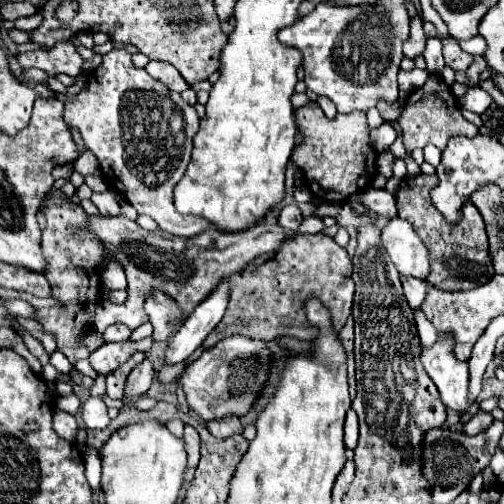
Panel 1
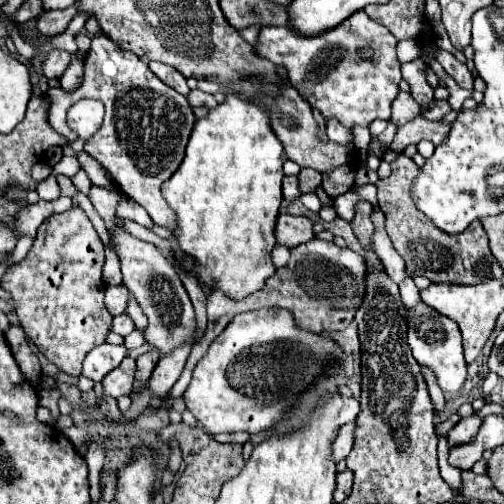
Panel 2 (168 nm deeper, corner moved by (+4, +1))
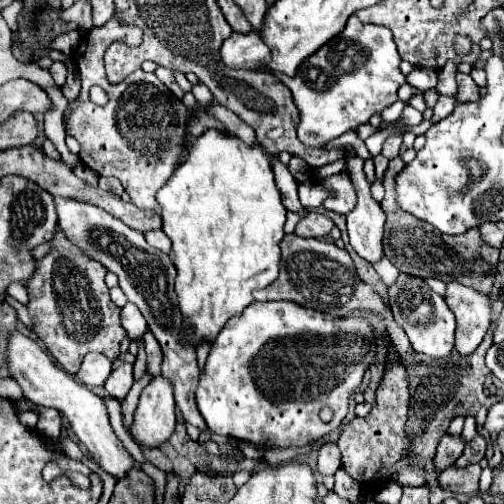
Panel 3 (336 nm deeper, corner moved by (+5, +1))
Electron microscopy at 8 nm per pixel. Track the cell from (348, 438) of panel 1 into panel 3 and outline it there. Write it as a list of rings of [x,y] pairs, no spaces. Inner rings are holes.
[[[327,443],[319,449],[317,457],[317,471],[321,475],[335,475],[335,471],[341,467],[341,451],[335,443]]]

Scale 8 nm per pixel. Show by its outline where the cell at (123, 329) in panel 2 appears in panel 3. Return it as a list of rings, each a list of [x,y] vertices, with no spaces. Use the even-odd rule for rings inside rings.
[[[127,303],[121,309],[121,325],[129,333],[129,339],[135,339],[135,337],[139,337],[139,335],[143,335],[147,331],[147,321],[141,315],[139,307],[135,307],[133,303]]]

